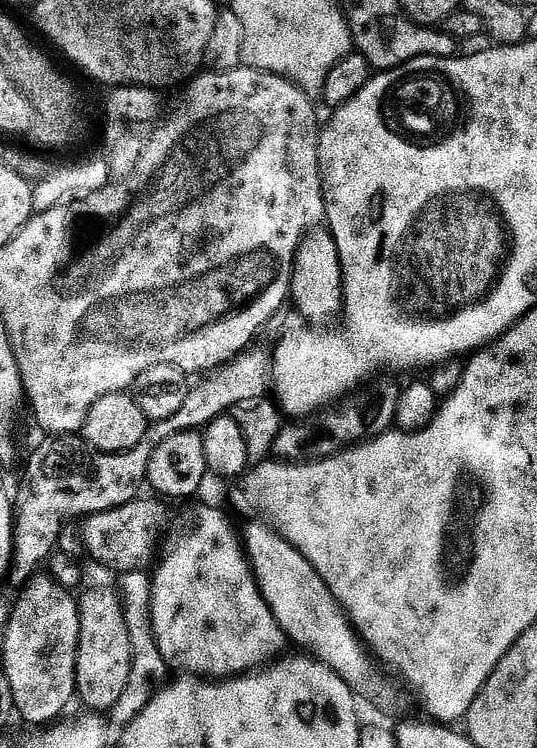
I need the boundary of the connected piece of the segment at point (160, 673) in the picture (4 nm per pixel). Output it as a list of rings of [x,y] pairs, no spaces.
[[[137,570],[123,573],[119,580],[118,591],[124,601],[126,630],[130,630],[132,665],[126,688],[122,690],[122,696],[111,708],[110,716],[117,725],[123,726],[129,724],[156,697],[156,693],[165,687],[170,669],[162,658],[162,650],[158,650],[158,642],[152,629],[152,576],[147,571]]]

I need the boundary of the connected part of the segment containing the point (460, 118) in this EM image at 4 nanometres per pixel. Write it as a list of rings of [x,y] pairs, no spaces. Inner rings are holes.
[[[425,56],[422,62],[387,69],[388,84],[384,84],[384,92],[380,92],[376,112],[380,112],[380,124],[384,124],[396,140],[404,140],[408,148],[440,148],[440,144],[448,144],[452,136],[460,136],[460,132],[472,124],[472,96],[468,96],[468,88],[456,80],[452,68],[456,68],[455,58]]]

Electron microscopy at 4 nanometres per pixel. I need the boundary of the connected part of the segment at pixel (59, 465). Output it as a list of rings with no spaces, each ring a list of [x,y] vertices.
[[[149,428],[144,440],[129,452],[99,452],[91,448],[80,434],[52,434],[41,439],[31,449],[32,457],[24,468],[24,477],[20,480],[20,489],[14,492],[14,523],[12,526],[12,554],[15,567],[32,574],[37,571],[36,563],[45,556],[51,557],[57,551],[60,531],[64,528],[64,518],[73,512],[80,517],[90,517],[96,512],[105,512],[137,499],[140,483],[145,483],[148,475],[148,463],[156,449],[155,433]]]

